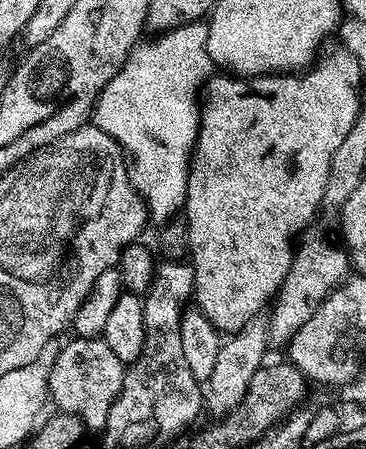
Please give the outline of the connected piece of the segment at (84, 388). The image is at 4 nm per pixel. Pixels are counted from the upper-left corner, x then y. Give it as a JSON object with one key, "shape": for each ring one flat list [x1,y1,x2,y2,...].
{"shape":[[72,337,72,340,61,346,52,363,52,372,48,378,48,393,51,402,56,402,55,410,73,415,84,424,85,428,92,427,97,433,103,432,108,420,110,405,118,397,122,389,126,365,118,357,114,357,114,349,106,345,102,337,82,339]]}

